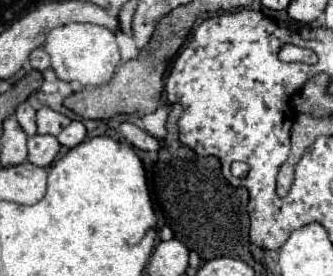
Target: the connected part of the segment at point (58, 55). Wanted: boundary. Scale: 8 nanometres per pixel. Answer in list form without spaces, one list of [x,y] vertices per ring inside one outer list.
[[[65,24],[53,28],[47,34],[45,50],[51,58],[51,68],[55,70],[57,78],[71,82],[77,80],[83,86],[99,86],[107,84],[119,64],[119,48],[115,44],[115,34],[97,24]]]

